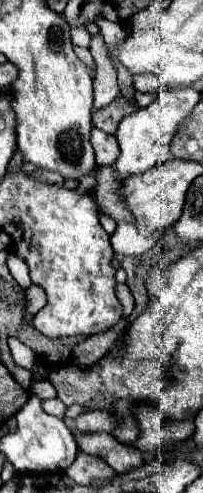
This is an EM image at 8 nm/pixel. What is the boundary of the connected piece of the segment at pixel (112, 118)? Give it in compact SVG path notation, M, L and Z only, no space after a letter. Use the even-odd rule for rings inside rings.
M117 97L109 107L101 109L101 111L97 111L97 113L93 115L93 127L99 127L101 131L113 135L113 133L117 131L119 121L121 121L125 115L129 115L131 111L137 111L137 109L139 109L139 107L137 107L135 103L129 103L129 101L125 101L123 97Z

